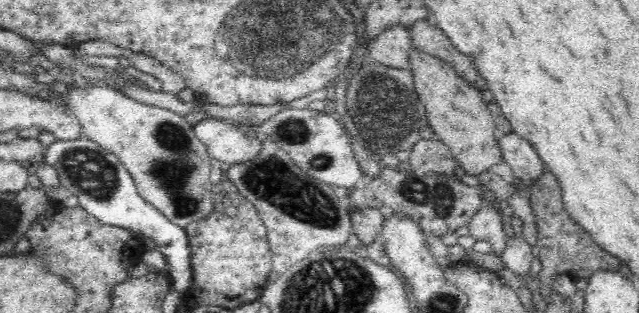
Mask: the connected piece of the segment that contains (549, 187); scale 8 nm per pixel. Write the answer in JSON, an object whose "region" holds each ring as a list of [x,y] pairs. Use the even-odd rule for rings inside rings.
{"region":[[[545,170],[535,182],[531,190],[531,207],[533,207],[538,226],[538,241],[536,246],[541,251],[539,256],[542,269],[537,274],[540,280],[542,295],[547,297],[553,279],[558,274],[568,273],[575,280],[590,278],[598,270],[619,270],[621,260],[605,253],[597,243],[591,240],[591,235],[583,230],[573,217],[565,210],[561,190],[557,177],[549,170]]]}

